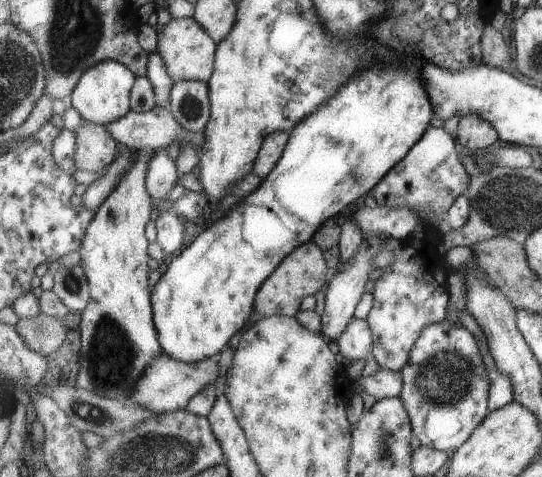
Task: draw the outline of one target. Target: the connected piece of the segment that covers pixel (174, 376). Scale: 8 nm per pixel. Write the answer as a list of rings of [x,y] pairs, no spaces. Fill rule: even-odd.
[[[163,352],[144,371],[142,379],[138,381],[134,393],[128,399],[156,413],[175,412],[187,409],[187,405],[195,395],[198,395],[204,387],[218,382],[218,379],[220,379],[220,354],[200,362],[184,362]]]

